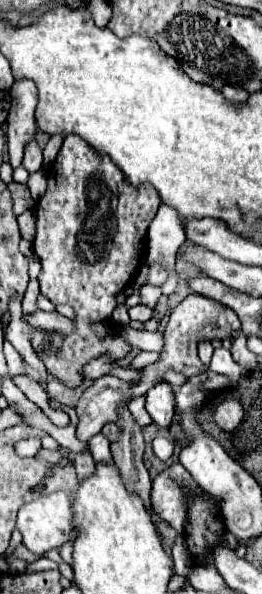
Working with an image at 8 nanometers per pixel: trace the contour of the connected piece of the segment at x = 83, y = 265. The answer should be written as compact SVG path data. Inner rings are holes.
M69 135L63 141L63 147L51 165L51 171L47 177L47 193L37 201L37 237L33 241L33 251L41 261L41 275L39 275L39 285L41 285L41 295L47 297L51 303L67 303L75 309L77 319L75 319L75 333L69 337L59 337L53 335L51 351L61 349L61 355L55 357L55 353L49 353L49 357L43 357L43 363L47 371L59 379L67 387L77 387L81 385L81 367L89 361L99 357L101 353L109 353L113 361L119 361L131 351L131 345L127 345L117 329L111 327L111 331L99 339L95 333L91 333L89 323L91 321L109 321L111 313L115 309L115 295L123 291L137 269L143 265L145 259L145 239L147 239L147 227L153 221L161 199L153 187L143 185L143 187L131 187L125 183L121 169L111 163L109 157L95 153L83 139Z

